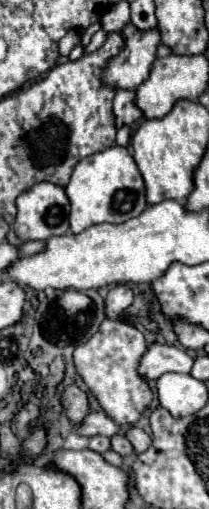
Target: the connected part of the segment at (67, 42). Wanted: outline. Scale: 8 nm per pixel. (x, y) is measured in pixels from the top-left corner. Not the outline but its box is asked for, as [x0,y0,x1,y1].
[60,31,79,57]

